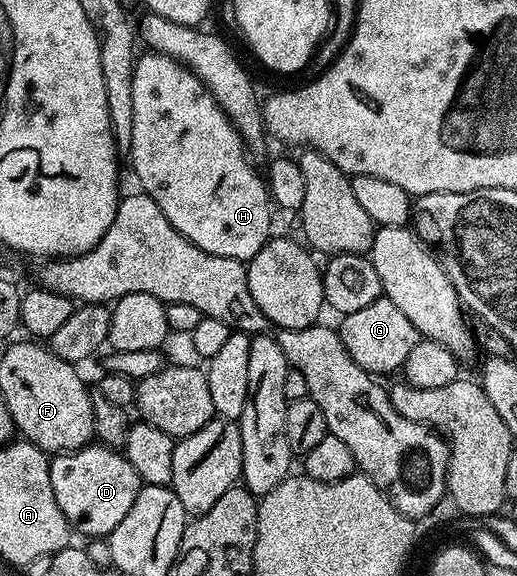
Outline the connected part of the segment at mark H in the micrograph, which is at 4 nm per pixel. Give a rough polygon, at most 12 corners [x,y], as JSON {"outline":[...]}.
{"outline":[[146,51],[128,158],[212,255],[250,262],[272,198],[192,70]]}

